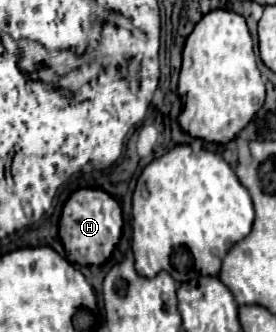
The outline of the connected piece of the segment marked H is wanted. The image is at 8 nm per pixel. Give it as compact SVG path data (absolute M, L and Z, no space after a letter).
M83 188L73 192L63 204L63 212L59 218L59 238L65 246L65 258L81 266L105 262L119 242L121 226L121 206L111 194L99 188Z

